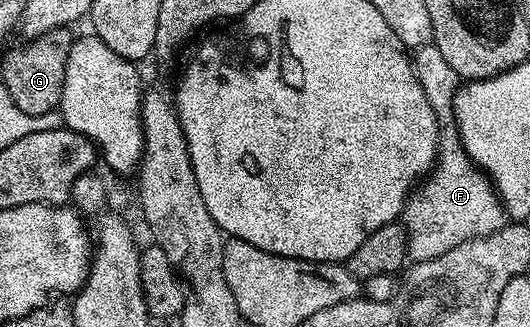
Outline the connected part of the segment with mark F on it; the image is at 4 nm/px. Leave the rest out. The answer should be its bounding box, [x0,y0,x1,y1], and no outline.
[400,43,508,262]

